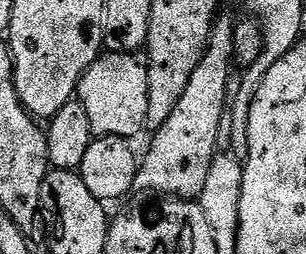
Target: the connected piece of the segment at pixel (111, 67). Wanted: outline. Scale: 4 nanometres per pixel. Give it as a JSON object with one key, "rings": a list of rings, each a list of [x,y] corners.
{"rings":[[[129,51],[103,53],[88,70],[82,74],[76,92],[77,102],[84,105],[84,113],[88,113],[88,125],[95,137],[107,135],[133,140],[134,135],[143,134],[148,117],[148,64],[141,54]]]}

